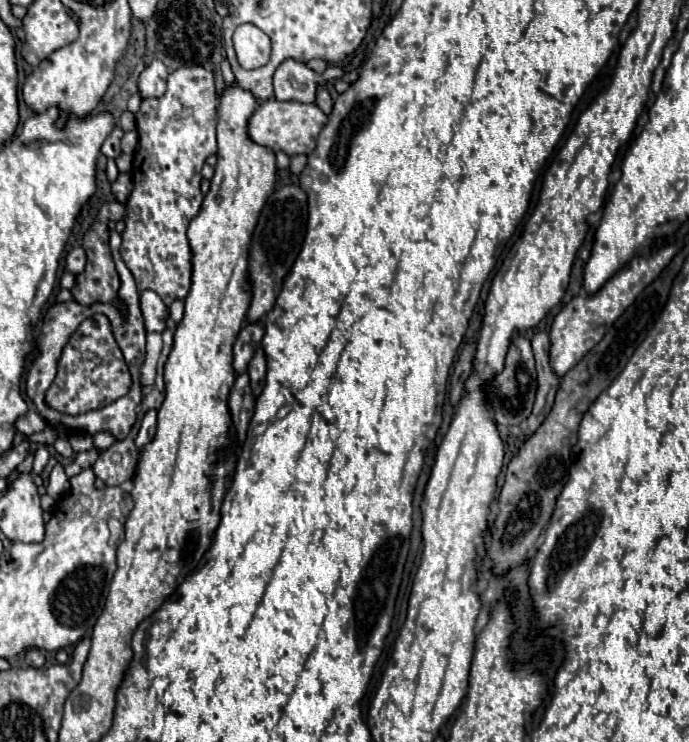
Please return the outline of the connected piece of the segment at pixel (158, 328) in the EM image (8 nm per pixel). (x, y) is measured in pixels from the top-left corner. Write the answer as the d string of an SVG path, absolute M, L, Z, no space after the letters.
M154 290L140 292L140 310L144 316L146 332L162 332L166 328L168 308Z

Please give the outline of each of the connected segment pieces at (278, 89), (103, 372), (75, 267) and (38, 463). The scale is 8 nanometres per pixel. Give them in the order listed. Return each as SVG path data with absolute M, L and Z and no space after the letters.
M286 60L274 74L276 100L296 100L312 104L316 98L316 86L328 80L336 80L344 74L344 66L328 66L324 74L316 74L306 64Z
M96 314L86 318L64 346L62 358L58 362L58 376L46 392L46 406L58 410L60 414L86 414L90 410L108 406L116 398L126 396L130 386L132 376L112 336L112 326L104 314Z
M74 248L68 256L66 256L66 270L72 274L82 274L86 266L86 252L84 248Z
M40 446L34 452L34 474L40 474L46 464L48 464L48 450L44 446Z

